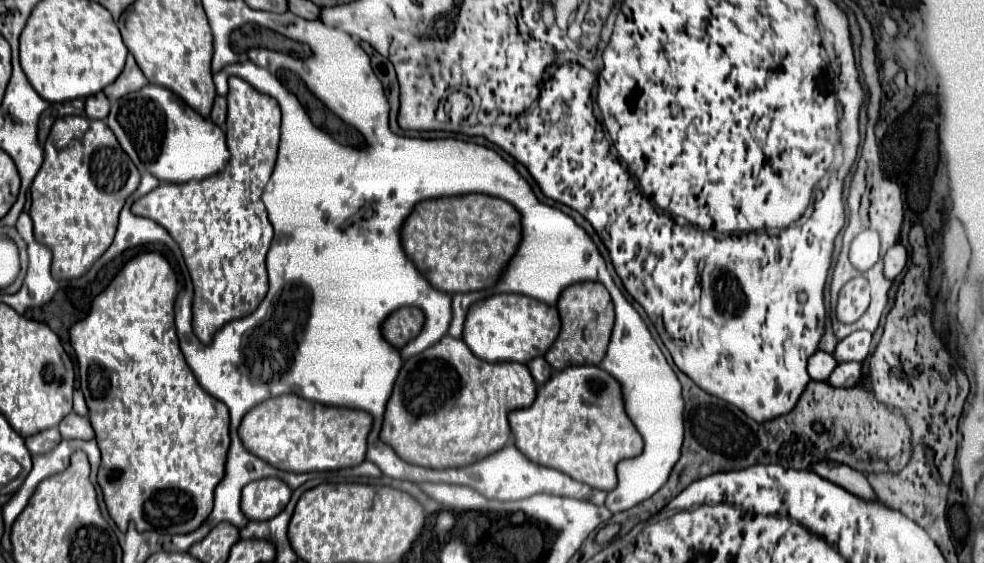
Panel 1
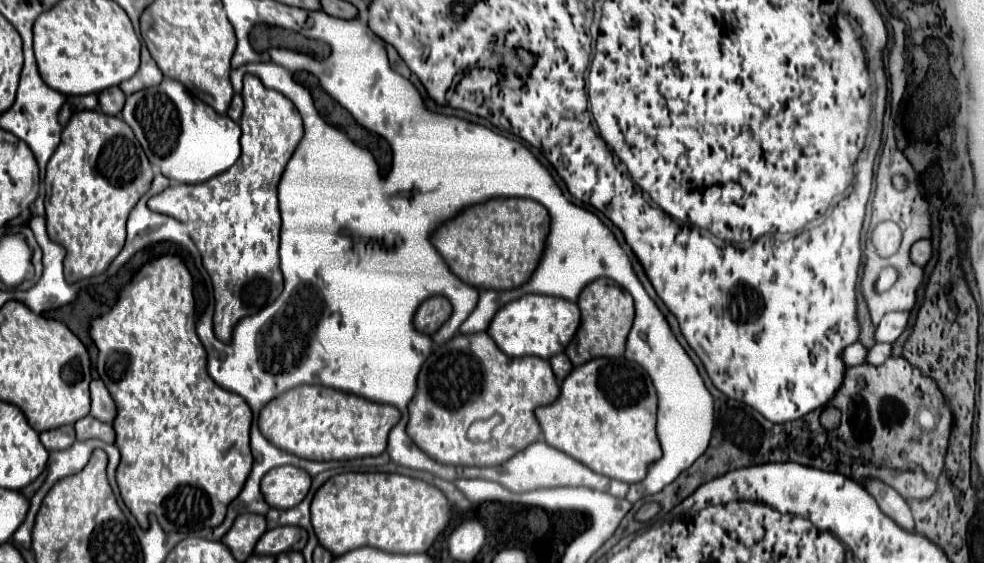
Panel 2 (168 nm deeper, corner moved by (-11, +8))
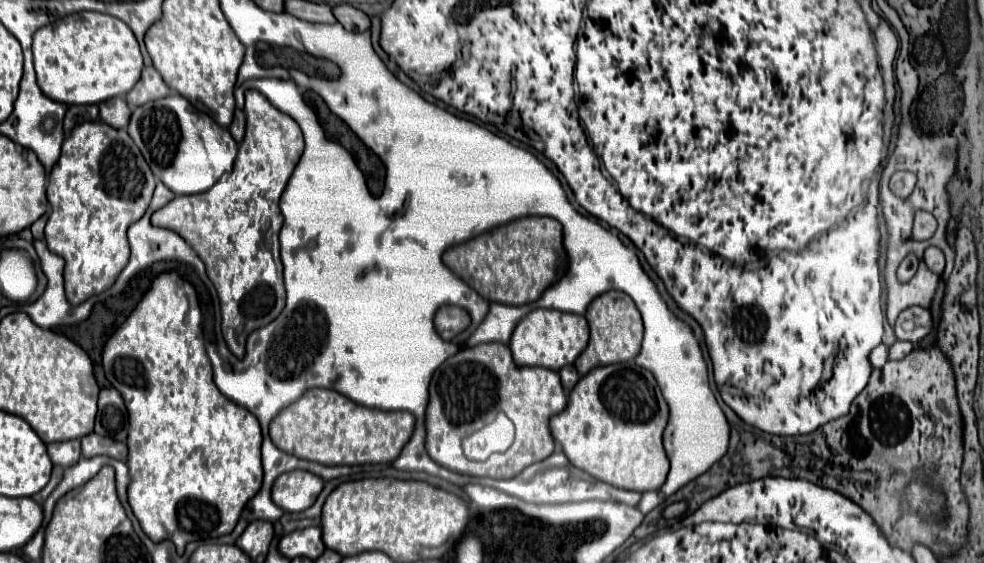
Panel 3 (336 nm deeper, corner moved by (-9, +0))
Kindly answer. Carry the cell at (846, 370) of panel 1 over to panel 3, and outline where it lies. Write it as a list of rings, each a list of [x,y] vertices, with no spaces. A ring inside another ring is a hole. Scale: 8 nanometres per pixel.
[[[896,341],[896,343],[890,347],[890,359],[904,359],[912,349],[914,349],[914,343]]]

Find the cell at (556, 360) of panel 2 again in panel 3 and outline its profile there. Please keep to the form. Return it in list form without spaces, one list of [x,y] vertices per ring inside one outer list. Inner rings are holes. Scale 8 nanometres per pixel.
[[[568,365],[568,367],[560,369],[560,377],[562,377],[562,385],[564,385],[566,393],[568,393],[568,391],[572,391],[572,389],[574,389],[574,385],[578,383],[578,379],[580,379],[578,371],[576,371],[572,365]]]

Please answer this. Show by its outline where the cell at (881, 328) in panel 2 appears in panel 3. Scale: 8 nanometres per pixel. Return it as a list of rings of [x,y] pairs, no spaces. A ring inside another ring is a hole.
[[[910,307],[902,311],[894,325],[896,337],[900,341],[912,341],[912,343],[922,341],[926,335],[932,333],[932,329],[934,329],[932,313],[930,309],[924,309],[924,307]]]

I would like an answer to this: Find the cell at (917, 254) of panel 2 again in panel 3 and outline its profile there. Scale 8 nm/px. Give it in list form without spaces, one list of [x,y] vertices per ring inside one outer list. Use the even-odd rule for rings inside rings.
[[[928,247],[926,253],[924,253],[924,261],[926,261],[926,265],[928,265],[930,271],[942,275],[944,265],[946,265],[946,259],[944,259],[944,253],[938,247]]]

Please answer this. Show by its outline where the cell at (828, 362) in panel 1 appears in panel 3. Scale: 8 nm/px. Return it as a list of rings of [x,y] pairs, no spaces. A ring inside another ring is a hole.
[[[878,345],[872,353],[870,353],[870,363],[874,367],[884,367],[884,363],[888,361],[888,345]]]

